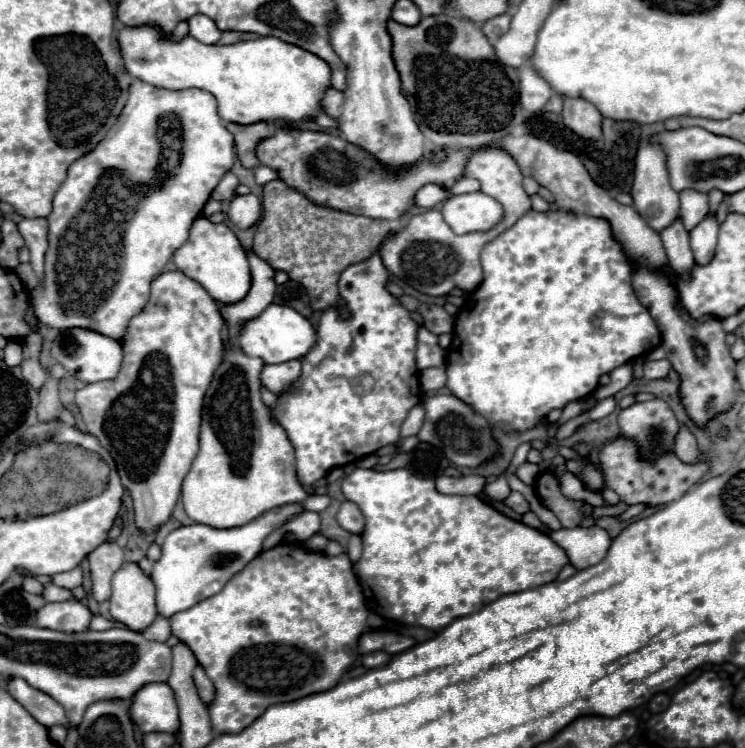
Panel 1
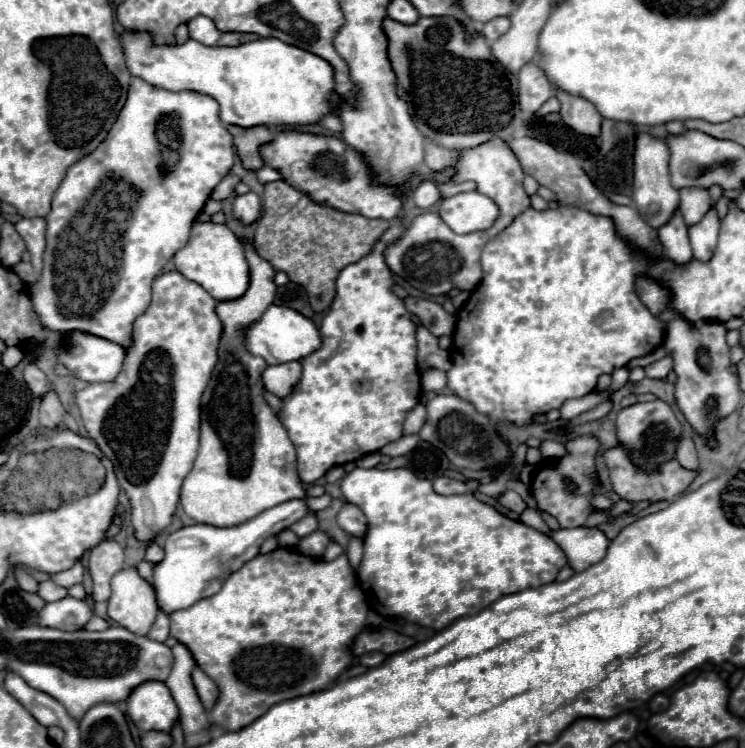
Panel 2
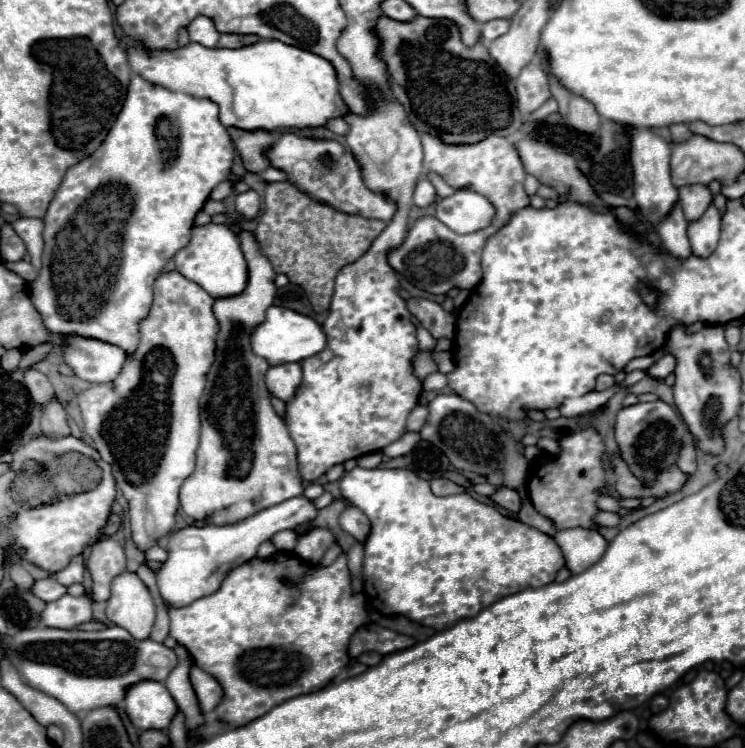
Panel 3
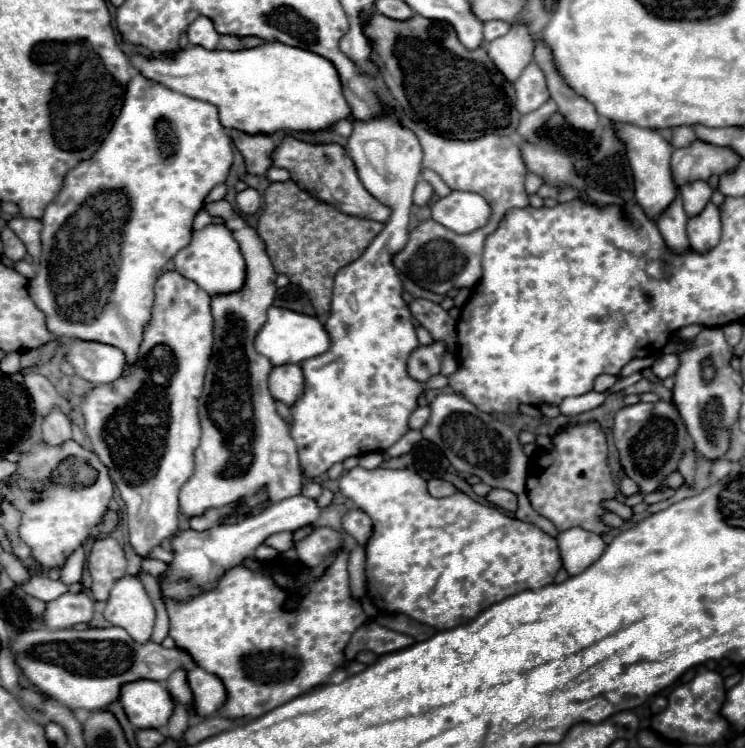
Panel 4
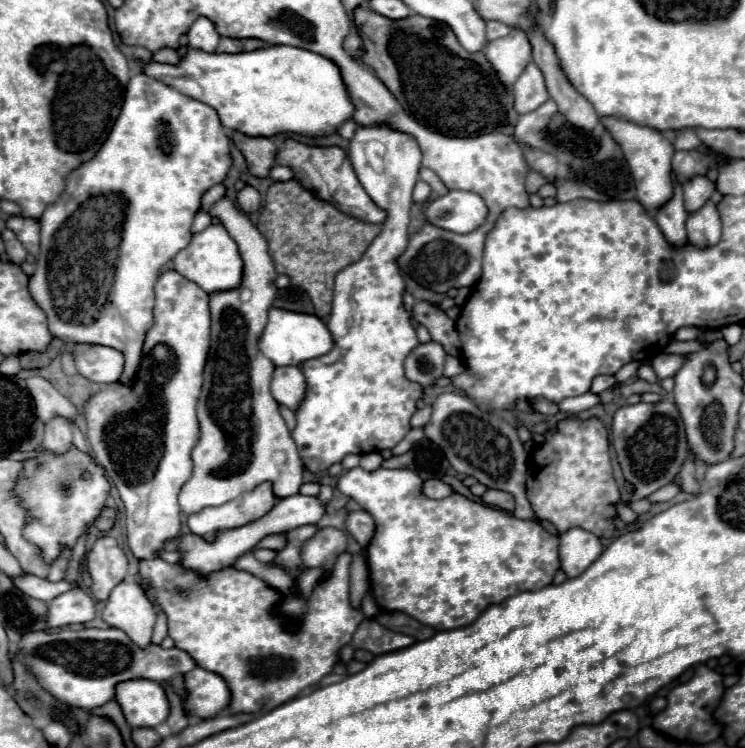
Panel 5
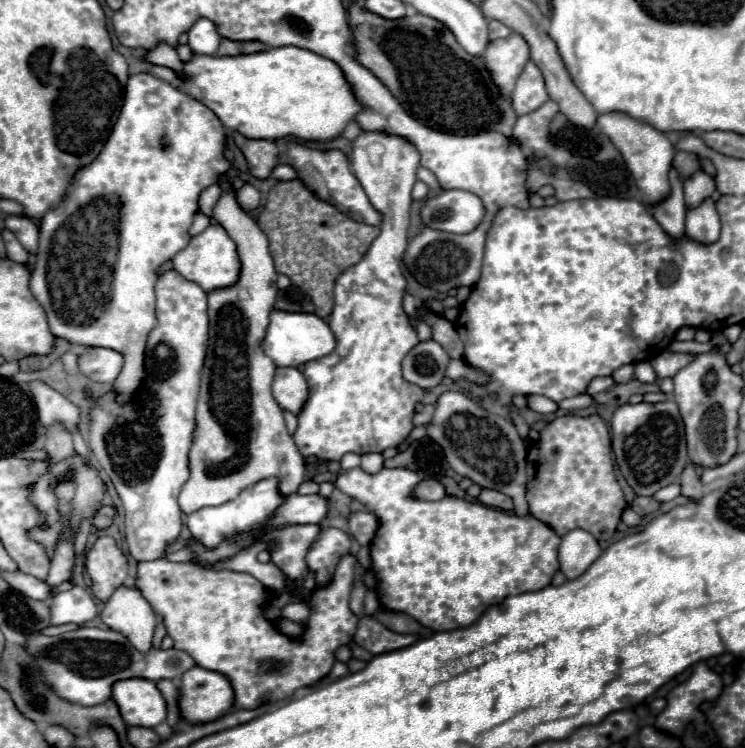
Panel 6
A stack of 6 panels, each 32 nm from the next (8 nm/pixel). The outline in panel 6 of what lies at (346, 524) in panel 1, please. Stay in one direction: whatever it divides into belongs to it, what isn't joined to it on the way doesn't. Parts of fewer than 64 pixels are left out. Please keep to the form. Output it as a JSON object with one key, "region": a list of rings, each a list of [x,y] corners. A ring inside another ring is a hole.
{"region":[[[354,512],[348,518],[348,530],[358,540],[360,546],[368,546],[376,534],[378,520],[370,512]]]}

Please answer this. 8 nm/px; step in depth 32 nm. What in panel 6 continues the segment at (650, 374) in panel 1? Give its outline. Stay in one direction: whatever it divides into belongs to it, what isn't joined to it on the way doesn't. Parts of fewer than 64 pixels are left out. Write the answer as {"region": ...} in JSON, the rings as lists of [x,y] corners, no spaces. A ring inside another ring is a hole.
{"region":[[[660,352],[650,364],[654,366],[658,378],[674,376],[680,368],[684,368],[694,356],[692,354],[674,354],[674,352]]]}

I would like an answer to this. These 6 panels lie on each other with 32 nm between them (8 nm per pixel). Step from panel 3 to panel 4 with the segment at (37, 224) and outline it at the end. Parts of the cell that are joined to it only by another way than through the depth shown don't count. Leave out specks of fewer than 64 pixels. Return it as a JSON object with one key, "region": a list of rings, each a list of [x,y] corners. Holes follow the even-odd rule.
{"region":[[[18,216],[18,218],[10,220],[8,226],[10,226],[10,228],[16,232],[16,236],[26,244],[28,254],[32,256],[34,266],[38,266],[38,262],[40,262],[40,248],[42,248],[42,242],[40,242],[42,224],[40,224],[40,220]]]}

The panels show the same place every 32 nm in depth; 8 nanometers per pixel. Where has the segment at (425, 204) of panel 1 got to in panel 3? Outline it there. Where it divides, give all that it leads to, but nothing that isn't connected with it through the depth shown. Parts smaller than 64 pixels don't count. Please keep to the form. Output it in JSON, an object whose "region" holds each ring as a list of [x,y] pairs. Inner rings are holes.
{"region":[[[422,178],[418,180],[416,184],[416,190],[414,190],[414,204],[420,206],[420,208],[428,208],[430,204],[436,202],[436,188],[430,184],[430,180]]]}

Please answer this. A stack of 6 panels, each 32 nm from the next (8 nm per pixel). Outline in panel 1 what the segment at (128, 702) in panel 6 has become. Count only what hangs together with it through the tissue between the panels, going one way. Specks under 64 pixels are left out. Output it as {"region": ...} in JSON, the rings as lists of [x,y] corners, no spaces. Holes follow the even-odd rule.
{"region":[[[146,684],[132,698],[132,720],[142,732],[176,732],[180,728],[178,720],[178,704],[174,698],[174,690],[168,684]]]}

